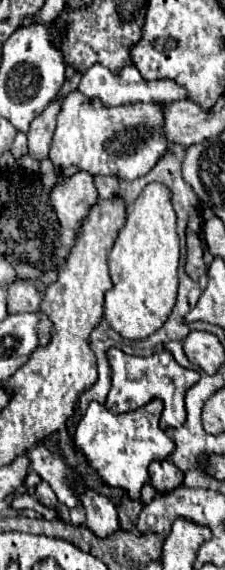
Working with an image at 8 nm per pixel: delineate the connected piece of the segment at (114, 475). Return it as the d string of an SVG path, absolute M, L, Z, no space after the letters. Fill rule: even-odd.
M150 400L142 408L124 414L112 414L104 404L90 402L86 414L82 416L76 428L74 444L78 450L82 450L90 468L96 470L96 474L108 486L124 488L132 500L140 500L140 490L148 482L150 462L164 460L174 450L172 438L166 436L158 426L160 414L162 414L160 400Z

